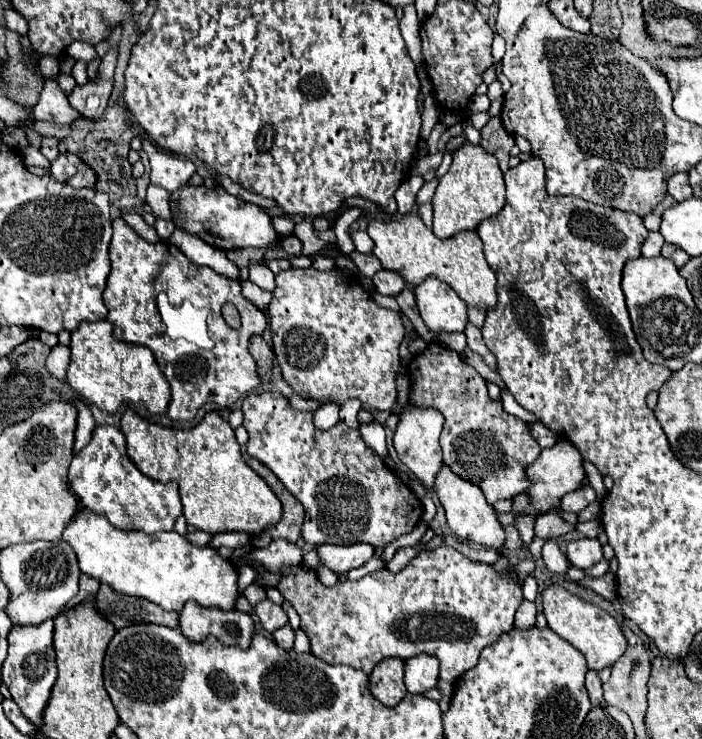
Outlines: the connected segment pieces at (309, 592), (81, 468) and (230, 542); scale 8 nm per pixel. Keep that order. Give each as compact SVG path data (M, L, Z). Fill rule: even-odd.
M441 545L437 549L433 549L431 553L419 553L403 571L399 573L391 573L387 569L379 569L375 573L369 573L365 575L361 581L343 581L343 583L337 583L333 589L327 589L323 587L323 583L317 579L315 571L303 567L303 565L297 565L297 567L291 567L287 571L281 573L281 583L277 585L277 589L281 591L281 595L295 607L295 611L299 613L301 617L301 627L305 629L305 633L309 635L311 639L311 653L329 663L329 665L351 665L355 669L361 669L365 671L367 675L373 671L373 667L381 661L381 659L387 659L387 657L399 657L399 659L409 659L409 657L415 657L419 653L429 653L429 655L435 655L439 661L441 661L441 671L439 671L439 679L441 681L447 681L447 683L455 683L455 679L459 679L465 671L473 669L477 665L477 659L479 659L479 653L491 645L493 641L499 639L499 635L507 633L509 629L513 629L513 615L515 611L519 609L521 601L523 601L523 583L511 573L511 571L495 571L493 565L487 565L487 563L479 563L479 561L471 561L467 559L465 555L461 555L457 549L449 547L449 545Z
M97 425L91 443L73 457L69 483L89 511L105 515L113 527L123 531L143 531L147 535L173 531L173 523L181 515L177 483L163 485L145 477L125 453L125 435L111 425Z
M219 533L219 535L213 535L209 545L213 549L219 549L219 547L229 547L229 549L237 549L237 547L243 547L247 545L251 539L243 533Z

